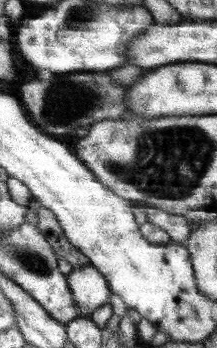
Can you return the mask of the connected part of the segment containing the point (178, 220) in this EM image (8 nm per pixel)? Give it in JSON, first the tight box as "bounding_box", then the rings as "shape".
{"bounding_box":[138,204,192,244],"shape":[[[146,204],[138,206],[145,211],[146,222],[165,231],[171,237],[172,242],[185,244],[190,238],[192,232],[190,221],[185,219],[183,215],[173,215]]]}

